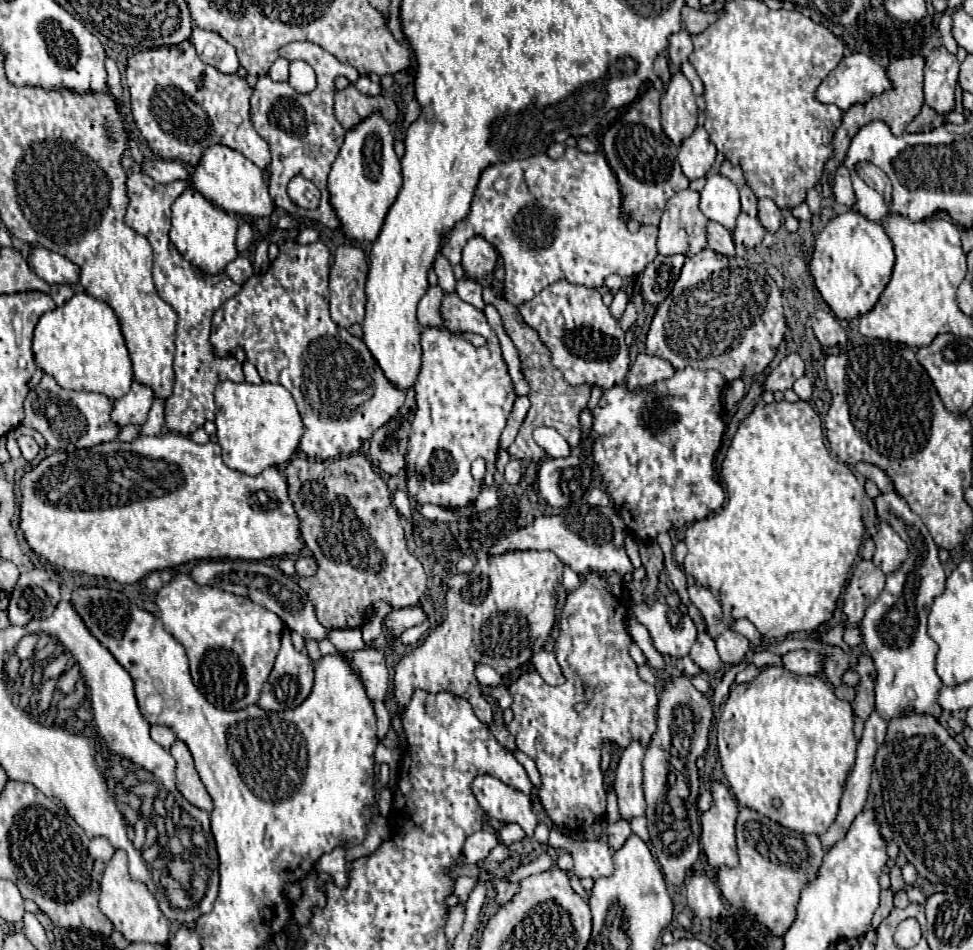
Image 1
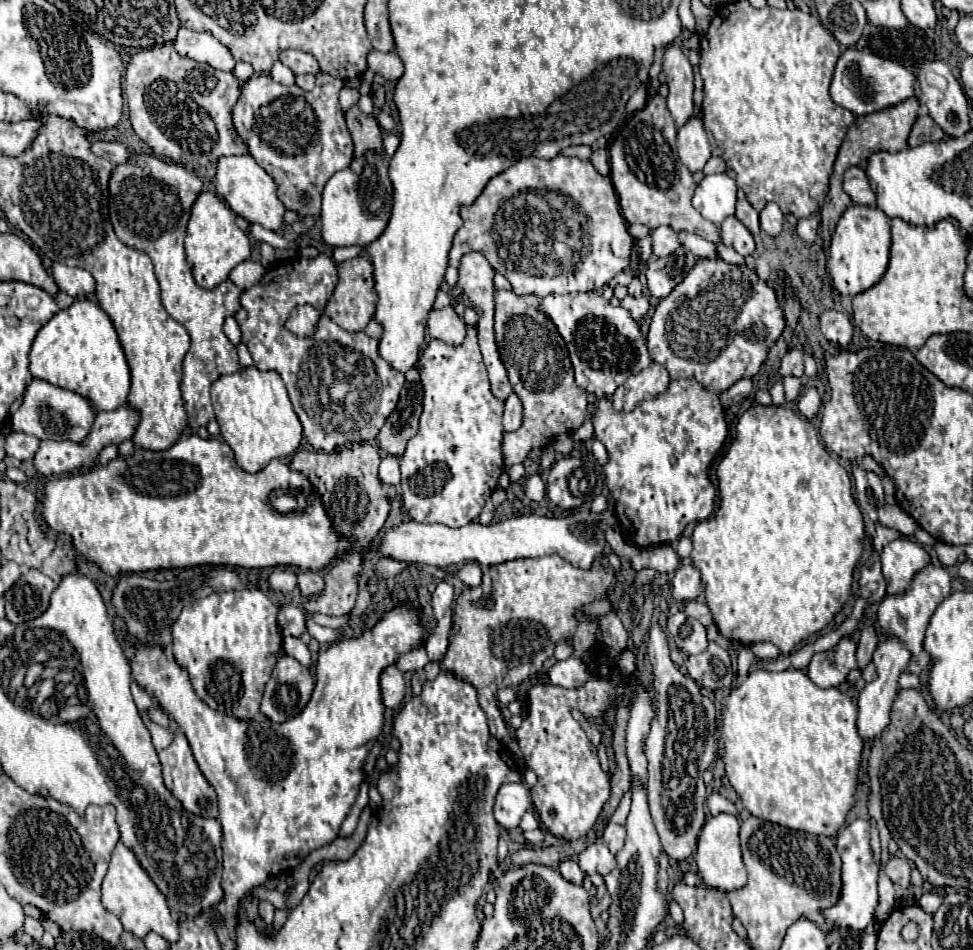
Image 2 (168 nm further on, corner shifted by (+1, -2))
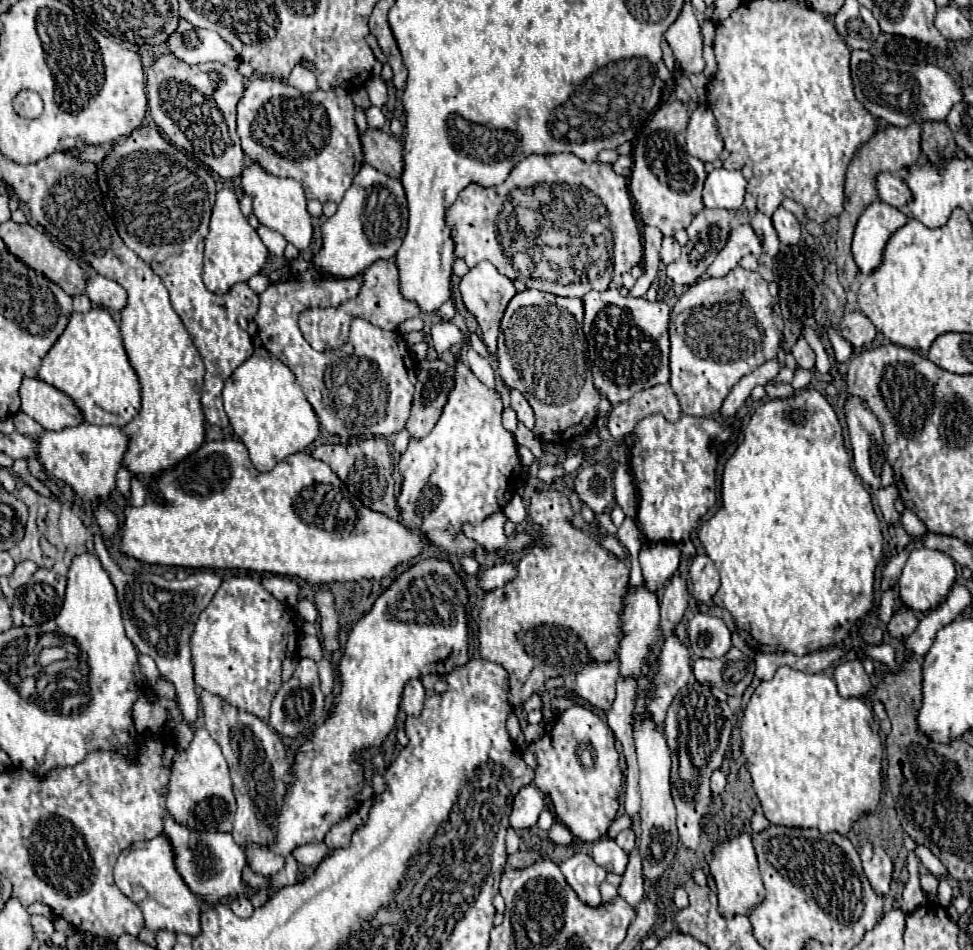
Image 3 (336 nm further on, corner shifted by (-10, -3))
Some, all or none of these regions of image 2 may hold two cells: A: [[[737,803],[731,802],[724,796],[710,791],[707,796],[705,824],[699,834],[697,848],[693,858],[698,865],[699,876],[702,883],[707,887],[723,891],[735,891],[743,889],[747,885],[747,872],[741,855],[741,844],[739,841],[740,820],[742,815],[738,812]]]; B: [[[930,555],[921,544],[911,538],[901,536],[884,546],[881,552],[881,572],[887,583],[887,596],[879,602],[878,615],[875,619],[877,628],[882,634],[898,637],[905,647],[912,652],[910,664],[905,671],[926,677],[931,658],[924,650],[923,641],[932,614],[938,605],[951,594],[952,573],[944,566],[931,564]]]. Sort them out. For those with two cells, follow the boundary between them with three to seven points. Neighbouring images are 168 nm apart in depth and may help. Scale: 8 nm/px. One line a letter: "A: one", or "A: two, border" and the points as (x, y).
A: two, border (710, 816), (719, 812), (731, 813), (739, 821)
B: two, border (930, 564), (924, 566), (913, 577), (909, 588), (904, 592), (887, 595)

